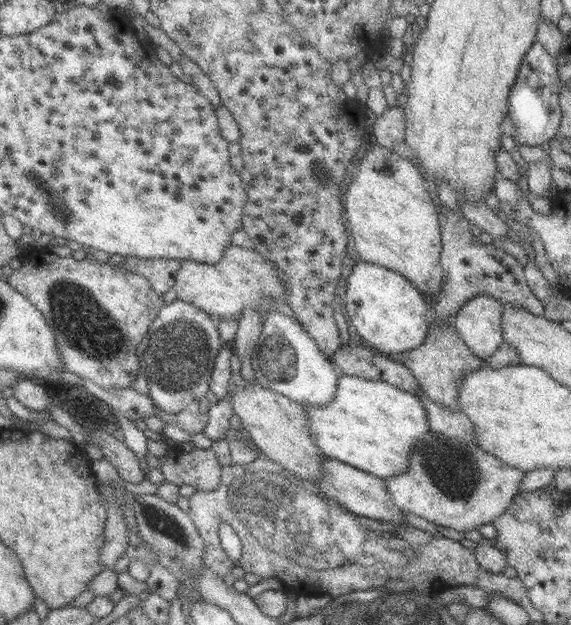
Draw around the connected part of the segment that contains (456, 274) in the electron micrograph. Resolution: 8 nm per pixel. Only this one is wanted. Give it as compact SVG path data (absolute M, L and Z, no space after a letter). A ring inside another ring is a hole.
M443 206L439 215L442 254L440 267L444 270L443 291L432 303L431 317L441 324L453 324L457 311L469 300L480 294L491 295L503 305L521 307L528 313L545 317L543 303L531 292L525 276L525 268L516 257L484 244L480 238L473 237L472 224L454 210Z

